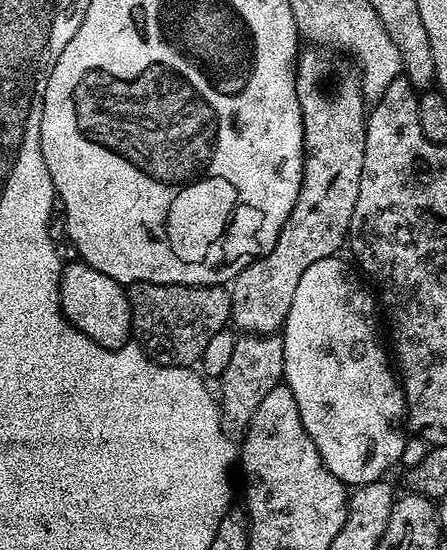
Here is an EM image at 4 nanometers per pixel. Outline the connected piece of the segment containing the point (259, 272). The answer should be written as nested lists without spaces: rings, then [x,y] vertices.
[[[327,50],[311,51],[315,52],[304,51],[295,65],[295,89],[297,90],[297,98],[299,99],[299,109],[303,115],[303,181],[299,187],[297,200],[293,206],[293,210],[289,214],[289,218],[283,224],[283,229],[273,246],[273,250],[269,250],[269,254],[265,254],[262,260],[254,260],[249,266],[245,266],[245,270],[235,276],[234,283],[229,288],[231,294],[231,320],[233,321],[234,327],[243,334],[265,336],[278,333],[282,329],[291,309],[291,299],[295,293],[297,282],[301,282],[301,274],[305,274],[305,270],[309,270],[309,266],[313,266],[313,262],[317,262],[326,256],[336,255],[340,251],[338,248],[341,246],[344,247],[347,238],[347,227],[353,218],[353,206],[357,206],[357,190],[361,186],[361,162],[365,158],[365,130],[367,129],[365,108],[363,112],[365,97],[361,87],[361,76],[357,71],[356,65],[342,55],[332,54]]]

